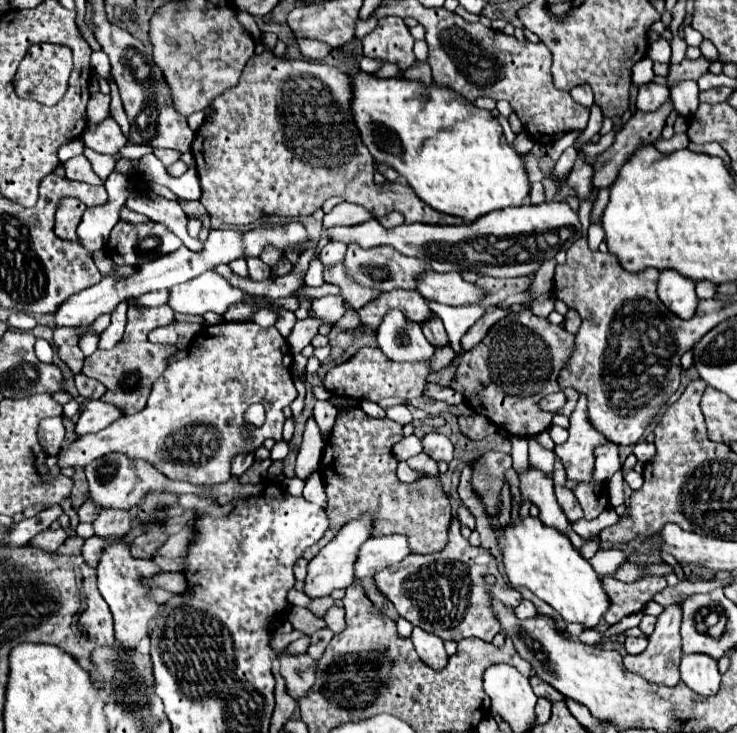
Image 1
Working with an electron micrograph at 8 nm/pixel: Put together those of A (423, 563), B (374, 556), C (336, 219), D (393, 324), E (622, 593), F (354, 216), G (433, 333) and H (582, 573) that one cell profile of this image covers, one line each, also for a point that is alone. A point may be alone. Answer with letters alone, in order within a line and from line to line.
A
B
C F
D
E
G
H

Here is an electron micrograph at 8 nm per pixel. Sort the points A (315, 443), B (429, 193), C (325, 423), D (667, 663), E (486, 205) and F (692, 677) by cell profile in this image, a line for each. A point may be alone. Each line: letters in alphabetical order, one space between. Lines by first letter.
A
B E
C
D
F

